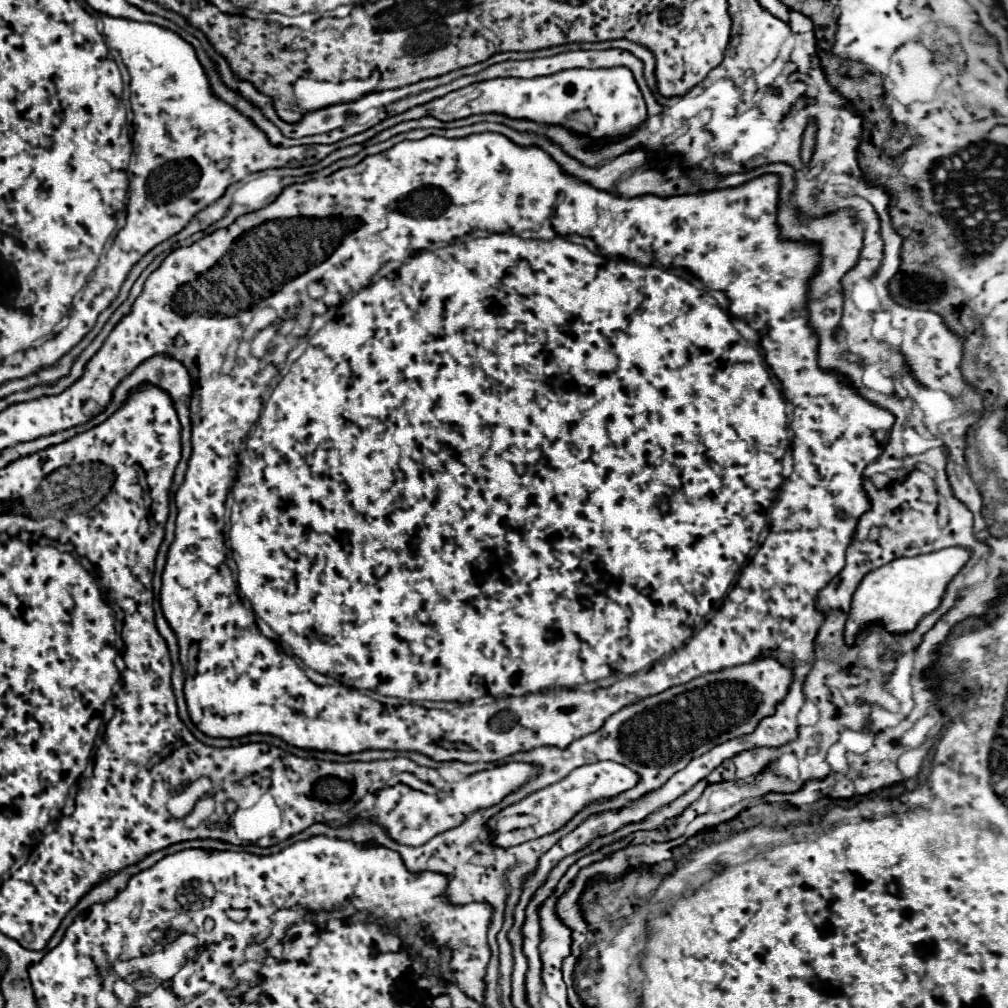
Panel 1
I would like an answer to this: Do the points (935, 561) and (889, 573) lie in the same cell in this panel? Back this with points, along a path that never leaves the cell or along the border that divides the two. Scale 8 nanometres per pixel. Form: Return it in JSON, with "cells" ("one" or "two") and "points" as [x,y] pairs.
{"cells":"one","points":[[912,578]]}

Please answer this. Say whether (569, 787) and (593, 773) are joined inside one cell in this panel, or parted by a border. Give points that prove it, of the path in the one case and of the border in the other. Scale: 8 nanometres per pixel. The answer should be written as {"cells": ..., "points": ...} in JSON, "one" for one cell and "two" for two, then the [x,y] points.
{"cells":"one","points":[[578,779]]}

